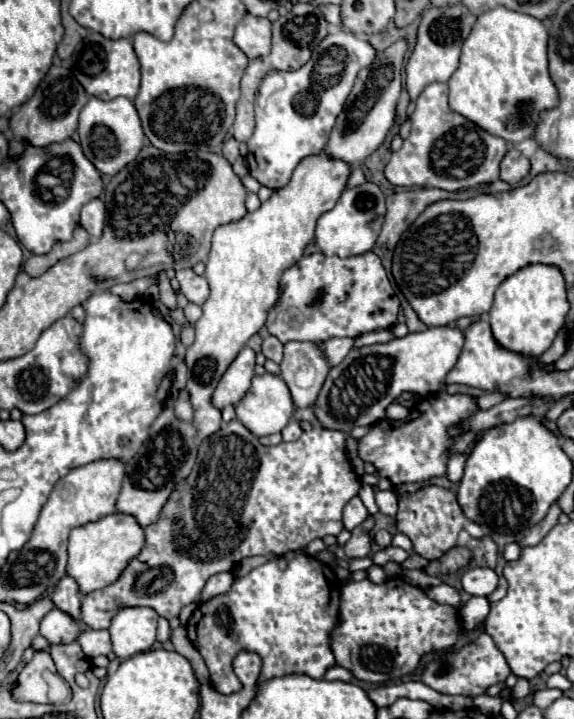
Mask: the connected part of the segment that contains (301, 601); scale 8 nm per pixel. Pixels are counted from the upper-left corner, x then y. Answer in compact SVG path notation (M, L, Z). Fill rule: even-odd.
M298 552L286 562L286 568L280 568L276 560L268 560L246 576L236 578L226 594L200 604L186 630L210 670L212 688L220 694L242 690L240 680L232 672L232 658L242 648L260 654L264 660L264 680L288 674L306 674L320 680L334 666L330 632L338 622L338 612L332 606L338 584L340 580L328 564Z

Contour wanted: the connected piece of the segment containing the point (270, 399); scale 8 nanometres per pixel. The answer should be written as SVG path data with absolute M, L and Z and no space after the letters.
M270 372L262 374L262 376L254 376L250 390L236 404L238 420L256 436L268 436L268 434L280 432L292 420L292 414L294 414L294 400L292 400L292 394L290 394L286 382L280 376L270 374Z

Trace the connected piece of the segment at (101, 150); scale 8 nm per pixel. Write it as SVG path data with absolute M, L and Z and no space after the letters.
M90 98L80 112L78 136L80 136L80 146L84 150L84 156L102 174L108 176L116 176L128 162L132 162L144 144L144 132L140 126L138 112L134 108L134 102L128 98L116 98L110 102Z

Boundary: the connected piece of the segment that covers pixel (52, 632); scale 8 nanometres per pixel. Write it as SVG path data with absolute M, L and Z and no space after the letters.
M50 610L42 624L40 624L40 634L50 642L50 644L70 644L78 640L82 628L74 618L68 618L62 610Z

